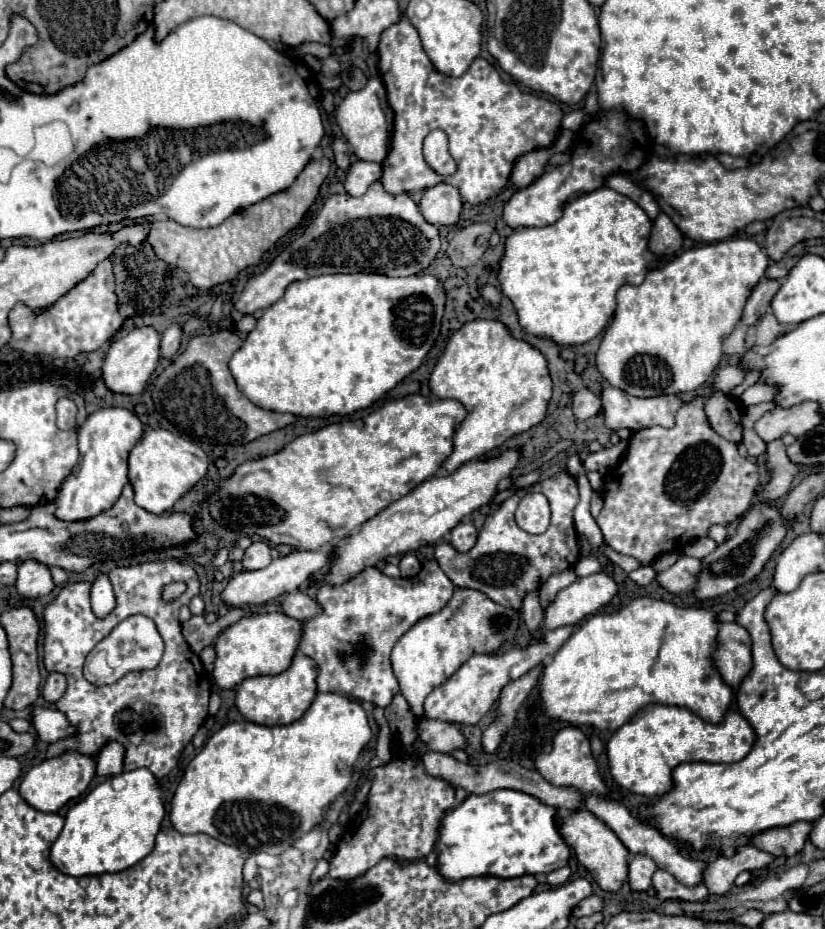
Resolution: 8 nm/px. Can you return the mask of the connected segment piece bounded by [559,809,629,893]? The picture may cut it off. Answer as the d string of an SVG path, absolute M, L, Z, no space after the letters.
M581 809L581 811L559 817L559 831L565 837L567 845L575 849L579 863L583 863L587 867L593 881L603 891L607 891L607 893L621 891L621 887L627 883L627 877L629 877L629 865L627 865L629 851L601 819L597 819L591 811Z

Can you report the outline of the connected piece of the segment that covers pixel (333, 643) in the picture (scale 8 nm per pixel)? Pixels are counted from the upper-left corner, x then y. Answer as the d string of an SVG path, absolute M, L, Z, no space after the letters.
M435 559L425 563L421 573L413 579L405 579L405 577L393 579L393 577L383 575L375 567L367 567L355 579L351 579L339 587L329 587L323 583L317 589L317 601L323 607L323 613L305 623L301 643L299 643L299 651L303 655L311 657L319 667L317 691L321 691L321 693L343 693L343 695L357 699L357 701L371 701L377 707L387 707L393 701L393 697L399 693L399 683L393 675L391 661L389 661L393 645L419 619L433 615L433 613L439 613L449 603L449 599L453 597L453 591L455 591L455 585L443 573L443 569L439 567L439 563Z

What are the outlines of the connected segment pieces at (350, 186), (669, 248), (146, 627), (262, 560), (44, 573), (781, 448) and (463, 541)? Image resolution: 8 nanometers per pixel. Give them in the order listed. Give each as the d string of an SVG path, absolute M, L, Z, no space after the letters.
M355 161L347 173L345 181L345 191L353 197L361 197L371 183L379 181L383 173L383 167L379 163L369 163L369 161Z
M659 213L659 217L655 219L651 237L649 237L649 249L657 253L659 257L669 259L677 255L677 251L683 247L683 239L685 235L673 223L673 219L667 213Z
M133 615L121 621L97 647L87 655L87 663L83 665L83 677L93 685L111 685L119 681L129 671L155 669L163 655L163 639L149 617Z
M255 541L249 549L245 549L245 557L243 557L243 565L245 569L253 571L253 569L263 569L273 561L271 557L271 547L265 541Z
M31 559L19 565L19 577L15 587L21 595L29 599L37 599L37 597L49 595L55 589L55 583L53 583L53 575L49 567Z
M775 439L767 443L767 461L765 469L771 475L771 481L765 485L765 497L767 501L779 501L787 495L793 479L799 473L799 465L793 463L785 451L785 445Z
M463 521L451 531L451 545L459 553L471 551L475 545L475 539L477 539L477 529L473 527L471 521Z

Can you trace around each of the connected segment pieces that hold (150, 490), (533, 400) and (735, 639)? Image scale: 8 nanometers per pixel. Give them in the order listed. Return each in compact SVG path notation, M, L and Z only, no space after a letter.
M147 429L143 439L129 453L129 481L135 489L135 503L151 513L169 511L187 491L191 491L207 473L209 457L198 442L181 433L165 429Z
M475 319L465 323L459 331L451 335L443 355L439 357L431 373L429 387L431 387L431 393L437 395L439 399L457 399L467 409L467 419L463 421L463 425L457 429L453 437L453 443L455 443L453 453L443 463L443 469L451 473L459 465L501 447L513 435L523 433L531 429L533 425L537 425L539 421L543 421L547 413L547 405L551 401L553 383L549 377L547 359L537 347L529 345L523 339L515 339L511 331L499 319Z
M721 623L719 649L715 651L715 665L723 675L723 681L731 687L739 687L751 673L751 635L739 623Z

